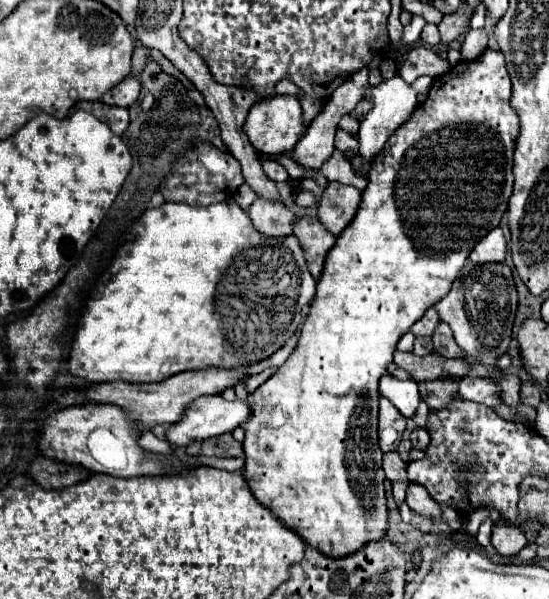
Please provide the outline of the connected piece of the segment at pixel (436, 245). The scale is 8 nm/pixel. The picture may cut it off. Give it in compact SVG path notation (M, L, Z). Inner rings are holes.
M485 49L485 53L475 61L459 61L451 71L447 71L441 79L435 77L433 85L427 93L427 99L415 109L415 113L405 121L397 131L395 137L389 137L387 151L381 151L371 165L371 173L367 177L367 187L363 191L363 201L359 207L359 213L351 221L351 227L347 227L335 247L329 251L325 259L323 275L317 283L317 293L311 303L311 311L307 319L301 325L301 337L295 347L295 351L289 355L289 359L257 389L247 397L247 403L251 405L251 417L241 425L245 429L245 479L257 497L265 507L271 507L275 515L287 527L291 527L303 541L319 551L323 551L329 557L345 557L357 549L361 549L365 543L381 539L385 531L389 529L389 515L387 515L387 501L383 491L383 451L377 443L377 405L379 405L379 391L377 383L387 373L387 367L393 361L393 351L397 347L397 341L411 329L415 321L419 321L425 311L435 305L439 299L443 299L455 277L461 273L467 255L471 249L483 239L489 231L499 227L503 213L507 211L509 197L513 193L513 149L519 135L519 115L509 103L511 99L511 79L505 69L505 59L501 51Z

